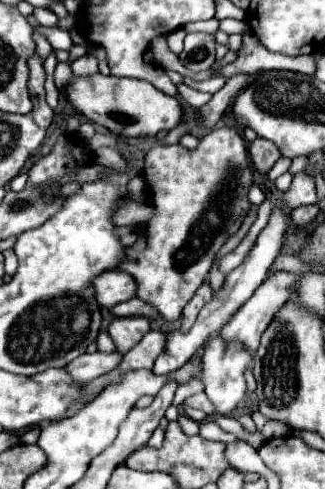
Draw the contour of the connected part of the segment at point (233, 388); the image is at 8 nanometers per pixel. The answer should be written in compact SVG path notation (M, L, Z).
M214 336L210 340L210 346L206 348L206 354L202 356L202 382L206 386L206 396L212 400L216 406L218 414L228 414L230 410L236 408L236 404L244 398L246 394L246 380L244 380L244 370L250 364L252 356L246 354L246 350L238 350L238 346L226 346L220 336Z

